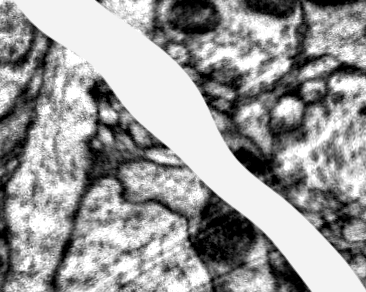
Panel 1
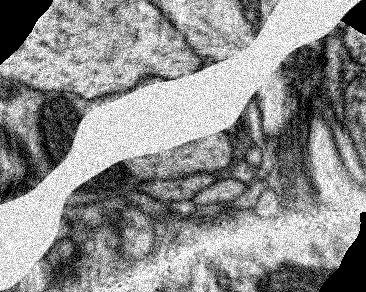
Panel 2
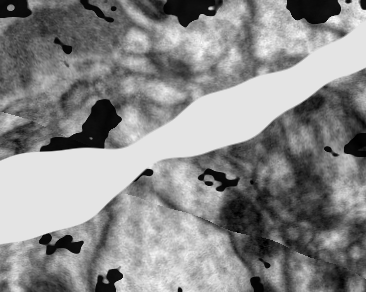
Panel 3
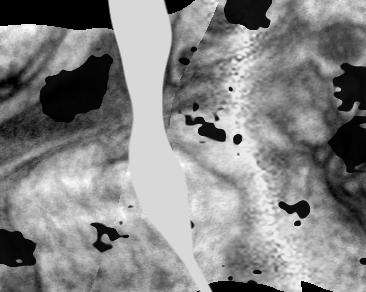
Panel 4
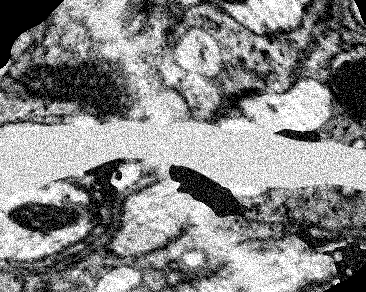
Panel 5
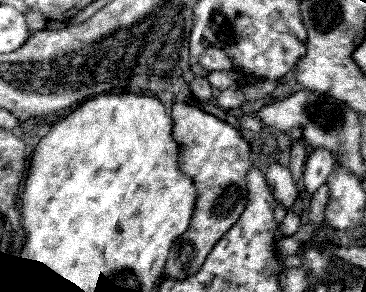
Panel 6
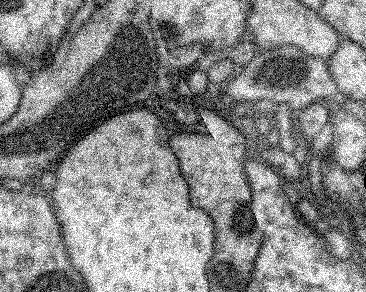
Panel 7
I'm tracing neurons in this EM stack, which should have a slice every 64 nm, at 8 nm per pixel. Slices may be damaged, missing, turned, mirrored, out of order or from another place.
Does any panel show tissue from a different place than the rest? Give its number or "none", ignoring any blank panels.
5

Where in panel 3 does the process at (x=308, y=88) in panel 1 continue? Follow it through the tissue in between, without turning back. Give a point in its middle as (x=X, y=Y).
(x=302, y=142)

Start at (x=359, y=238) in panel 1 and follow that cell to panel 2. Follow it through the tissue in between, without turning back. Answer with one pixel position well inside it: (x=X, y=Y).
(x=35, y=278)

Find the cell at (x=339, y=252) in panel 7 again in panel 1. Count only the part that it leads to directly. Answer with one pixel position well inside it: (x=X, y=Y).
(x=360, y=268)

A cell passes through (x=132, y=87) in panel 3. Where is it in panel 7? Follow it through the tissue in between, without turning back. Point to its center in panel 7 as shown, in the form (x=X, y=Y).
(x=187, y=115)

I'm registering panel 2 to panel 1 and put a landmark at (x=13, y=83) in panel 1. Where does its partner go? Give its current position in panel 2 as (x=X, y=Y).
(x=333, y=77)

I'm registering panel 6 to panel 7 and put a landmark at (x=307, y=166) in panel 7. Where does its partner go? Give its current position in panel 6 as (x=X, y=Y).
(x=303, y=206)

